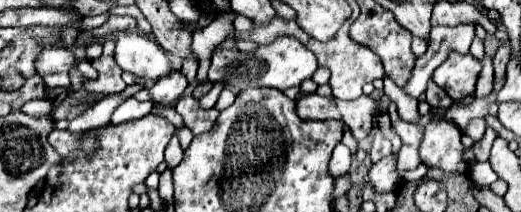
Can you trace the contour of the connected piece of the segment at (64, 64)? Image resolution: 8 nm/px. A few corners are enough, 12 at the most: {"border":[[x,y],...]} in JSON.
{"border":[[68,48],[42,50],[36,56],[40,76],[68,72],[76,56]]}

